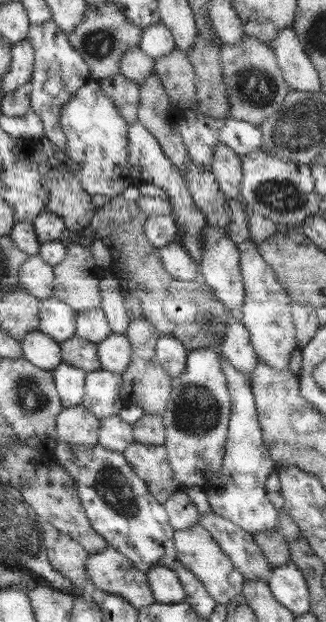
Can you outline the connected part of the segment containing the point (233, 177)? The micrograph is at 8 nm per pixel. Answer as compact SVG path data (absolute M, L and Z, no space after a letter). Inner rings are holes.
M218 143L214 149L211 167L215 181L226 199L241 200L240 187L244 176L241 157L224 143Z

